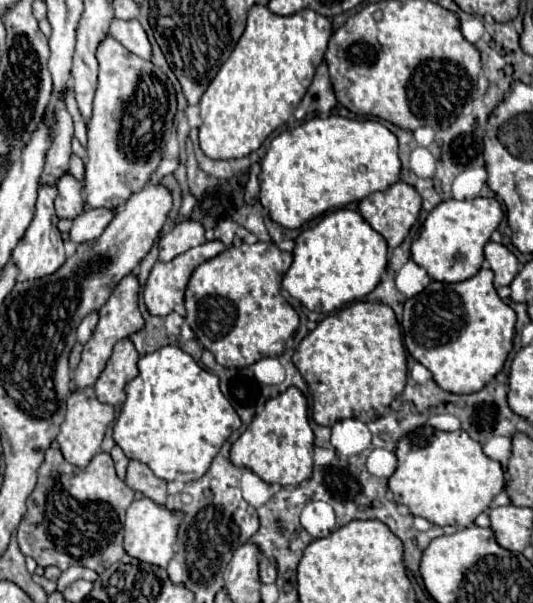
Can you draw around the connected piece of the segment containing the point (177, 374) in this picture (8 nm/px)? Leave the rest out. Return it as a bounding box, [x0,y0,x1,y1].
[113,345,241,483]

